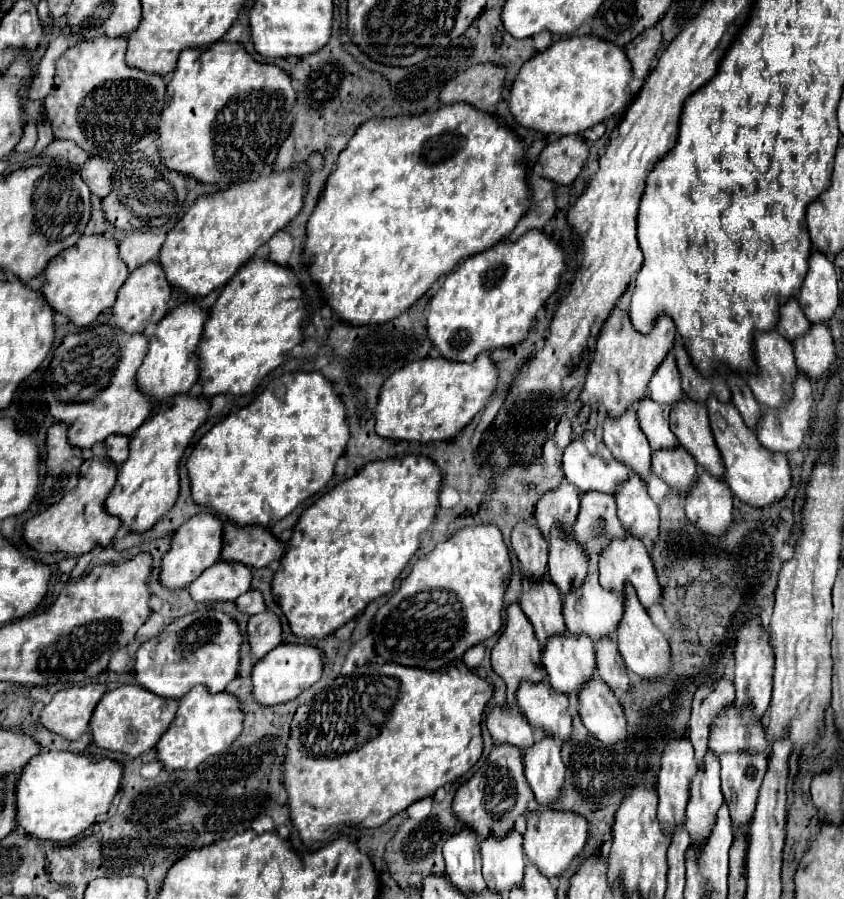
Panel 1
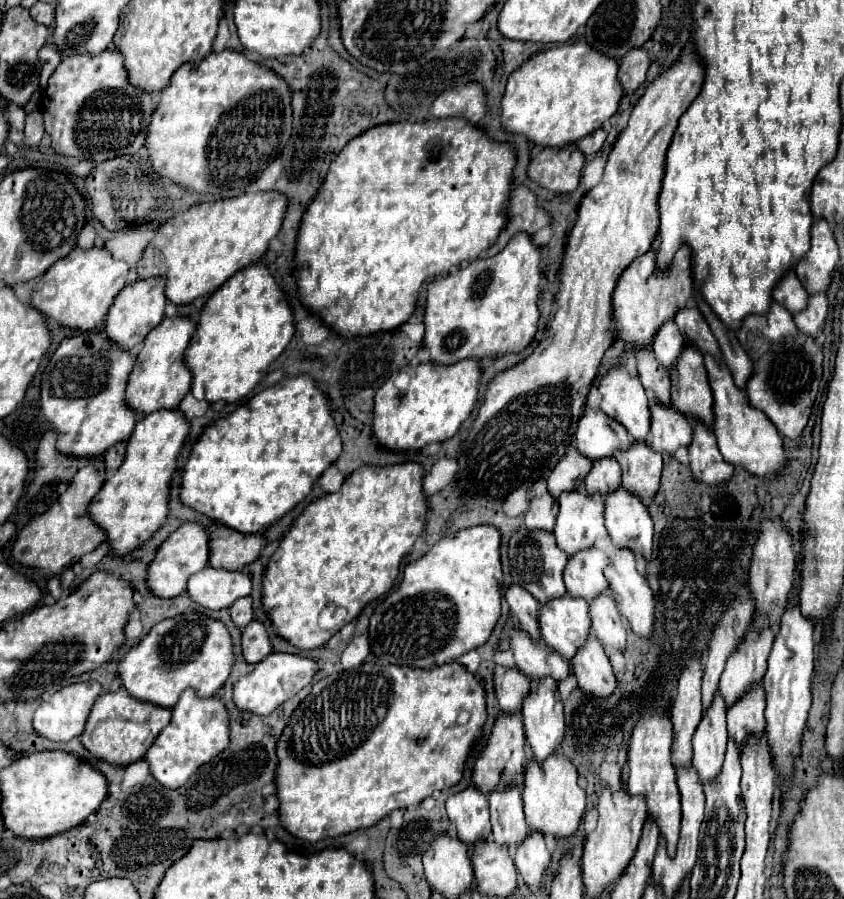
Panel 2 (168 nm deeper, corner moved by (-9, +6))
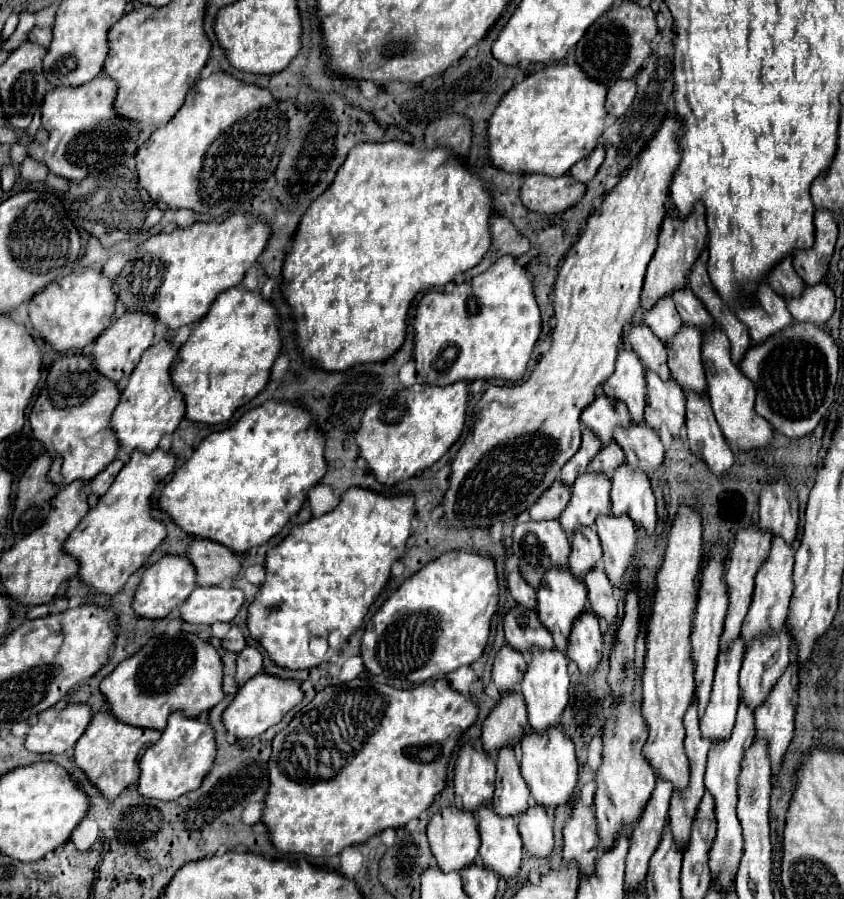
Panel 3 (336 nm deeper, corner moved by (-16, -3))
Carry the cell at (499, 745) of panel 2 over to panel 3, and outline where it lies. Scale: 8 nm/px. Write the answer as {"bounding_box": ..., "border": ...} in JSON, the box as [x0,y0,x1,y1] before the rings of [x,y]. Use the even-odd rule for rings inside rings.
{"bounding_box":[482,693,526,755],"border":[[[506,693],[482,725],[482,749],[496,755],[502,747],[518,747],[526,731],[526,705],[518,693]]]}

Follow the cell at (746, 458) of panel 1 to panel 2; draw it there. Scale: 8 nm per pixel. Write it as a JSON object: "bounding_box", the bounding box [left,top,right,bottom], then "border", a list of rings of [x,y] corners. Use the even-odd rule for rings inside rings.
{"bounding_box":[705,356,785,474],"border":[[[705,356],[705,368],[709,374],[709,384],[713,390],[713,434],[717,438],[717,446],[725,460],[733,466],[743,466],[751,474],[773,474],[785,464],[783,438],[779,436],[773,422],[763,414],[751,408],[745,392],[733,384],[729,376],[729,368],[723,362],[713,360],[713,356]]]}

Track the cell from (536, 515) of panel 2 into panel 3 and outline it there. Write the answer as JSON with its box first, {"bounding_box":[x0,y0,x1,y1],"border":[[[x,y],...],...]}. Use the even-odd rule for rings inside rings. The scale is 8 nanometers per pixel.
{"bounding_box":[530,481,570,521],"border":[[[556,481],[552,489],[546,489],[536,501],[536,505],[532,505],[530,519],[532,521],[556,521],[566,509],[568,501],[570,501],[570,489]]]}

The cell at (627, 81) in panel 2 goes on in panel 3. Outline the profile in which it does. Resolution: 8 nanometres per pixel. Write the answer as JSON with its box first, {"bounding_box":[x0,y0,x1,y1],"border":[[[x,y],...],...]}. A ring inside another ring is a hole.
{"bounding_box":[606,79,636,117],"border":[[[626,79],[626,81],[616,81],[610,89],[608,89],[608,97],[606,97],[606,109],[610,115],[620,117],[626,113],[626,109],[632,105],[634,97],[636,97],[636,81],[634,79]]]}

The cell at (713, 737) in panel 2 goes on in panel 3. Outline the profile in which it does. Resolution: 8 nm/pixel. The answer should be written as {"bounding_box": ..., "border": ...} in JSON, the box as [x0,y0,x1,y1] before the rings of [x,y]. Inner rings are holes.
{"bounding_box":[700,639,744,743],"border":[[[736,639],[736,645],[732,645],[732,649],[724,653],[724,657],[718,657],[710,703],[704,717],[700,719],[702,737],[706,737],[710,743],[726,741],[732,735],[740,699],[738,671],[742,665],[742,655],[744,653],[740,653],[740,639]]]}

